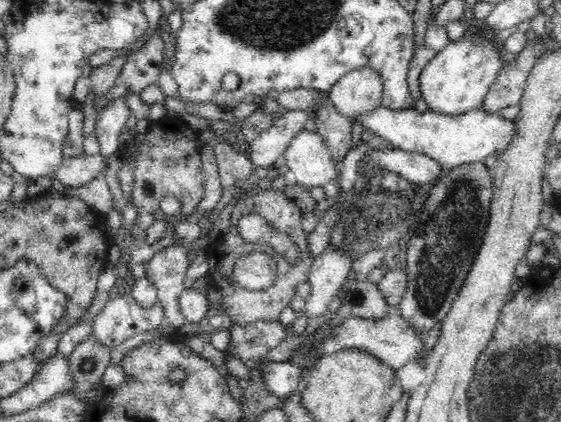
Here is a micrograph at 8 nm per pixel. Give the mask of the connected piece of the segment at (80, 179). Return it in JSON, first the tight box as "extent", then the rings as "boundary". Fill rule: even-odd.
{"extent":[54,154,107,188],"boundary":[[[102,154],[72,156],[63,158],[54,176],[56,181],[72,188],[88,184],[107,166],[107,158]]]}

